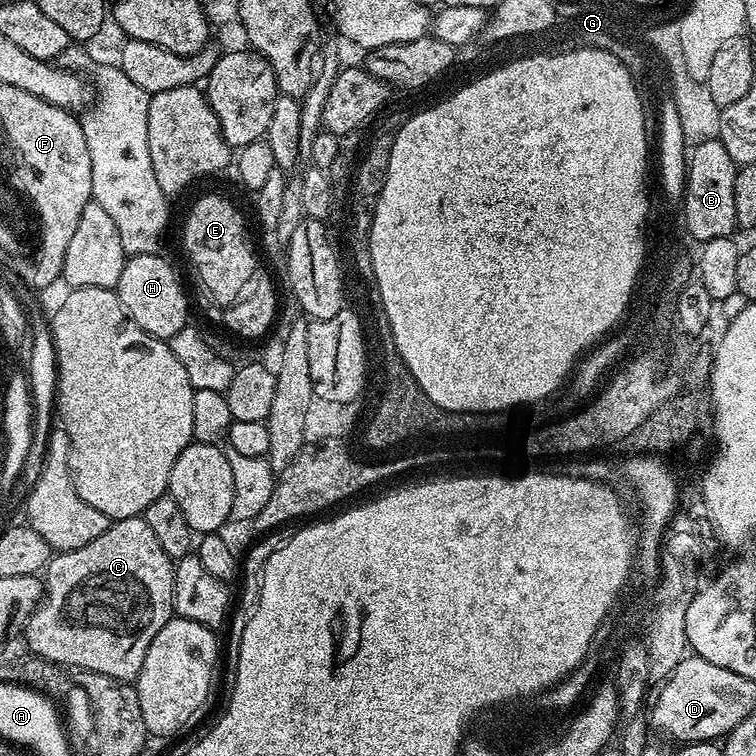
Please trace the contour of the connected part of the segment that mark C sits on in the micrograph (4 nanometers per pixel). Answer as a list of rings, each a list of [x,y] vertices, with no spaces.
[[[143,515],[111,521],[108,529],[102,534],[98,534],[98,538],[94,538],[94,542],[86,542],[86,546],[78,546],[78,550],[56,552],[48,561],[47,569],[42,576],[43,596],[40,604],[29,615],[22,627],[22,634],[28,639],[27,651],[31,655],[48,660],[55,666],[65,664],[68,668],[85,668],[88,674],[108,675],[112,680],[135,681],[136,676],[142,670],[142,658],[146,658],[146,650],[150,650],[150,642],[154,642],[154,634],[158,634],[158,630],[162,630],[162,626],[166,626],[166,622],[173,619],[172,591],[174,590],[175,573],[176,569],[172,557],[166,554],[166,550],[162,550],[157,536],[150,531],[150,526],[146,526]]]

